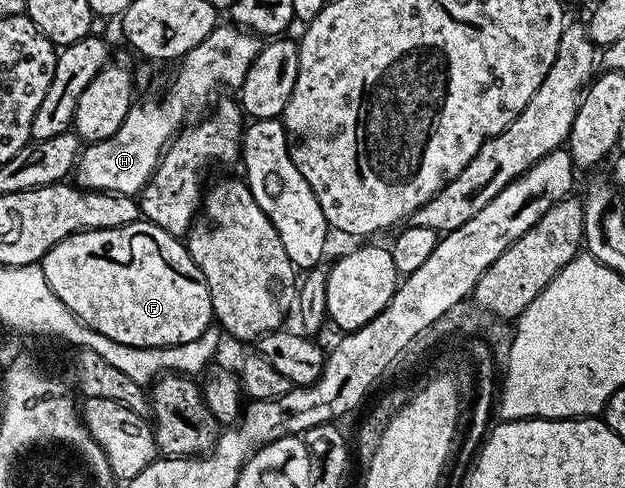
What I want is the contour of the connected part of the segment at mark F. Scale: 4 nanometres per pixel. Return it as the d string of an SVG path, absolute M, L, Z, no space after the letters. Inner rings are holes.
M137 218L131 224L123 224L117 228L85 228L83 232L75 232L62 242L58 242L47 254L44 255L42 267L46 274L46 282L50 282L50 290L69 308L72 313L85 324L93 328L98 334L113 339L114 342L124 343L132 347L172 347L178 343L194 342L213 323L212 303L210 302L210 290L208 283L204 281L204 275L198 270L198 266L190 258L187 247L177 237L171 236L166 230L162 230L156 224L148 220Z

